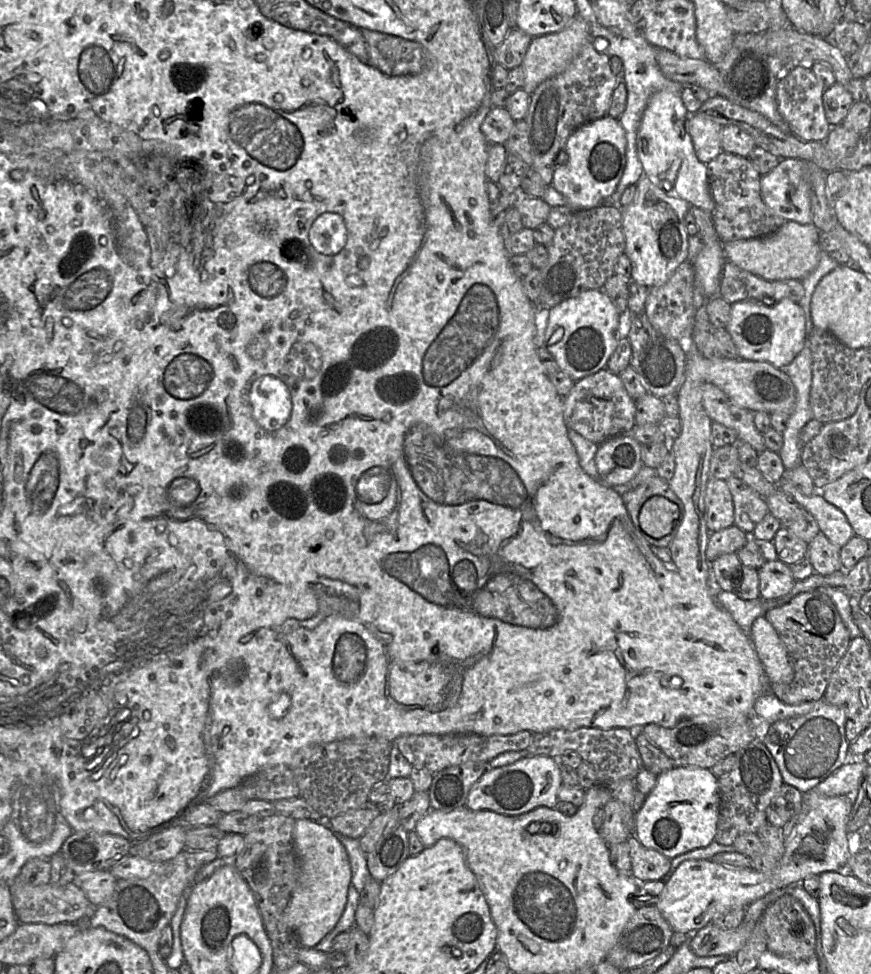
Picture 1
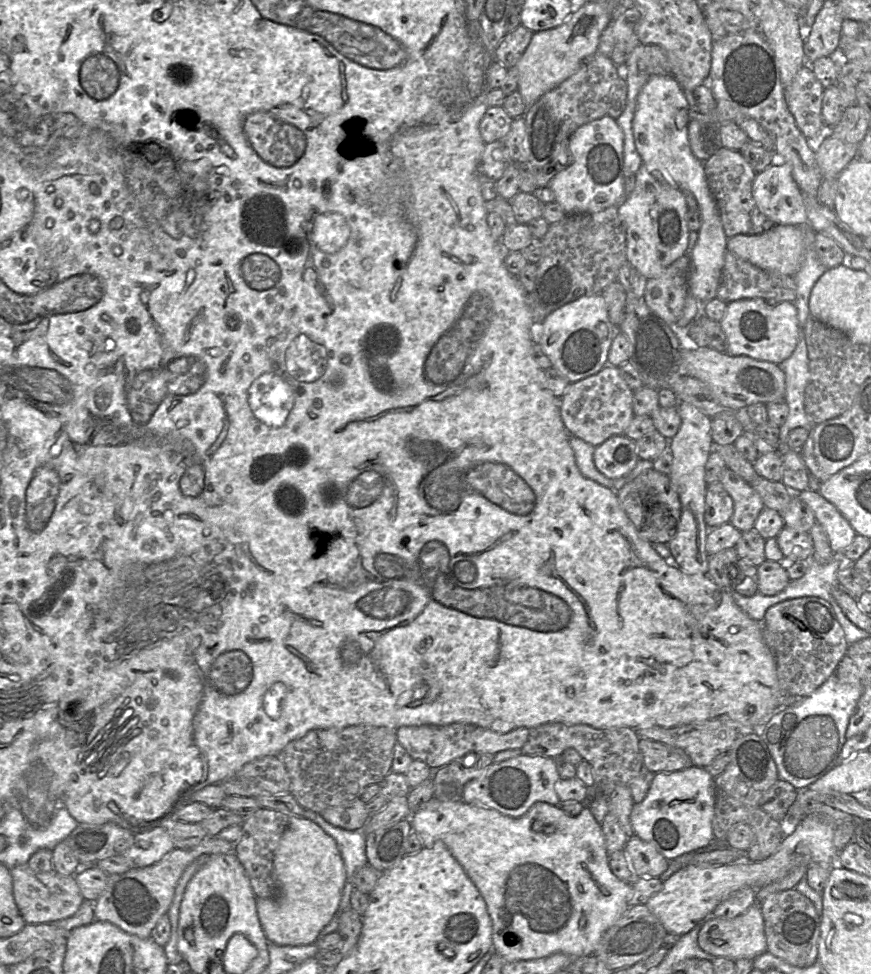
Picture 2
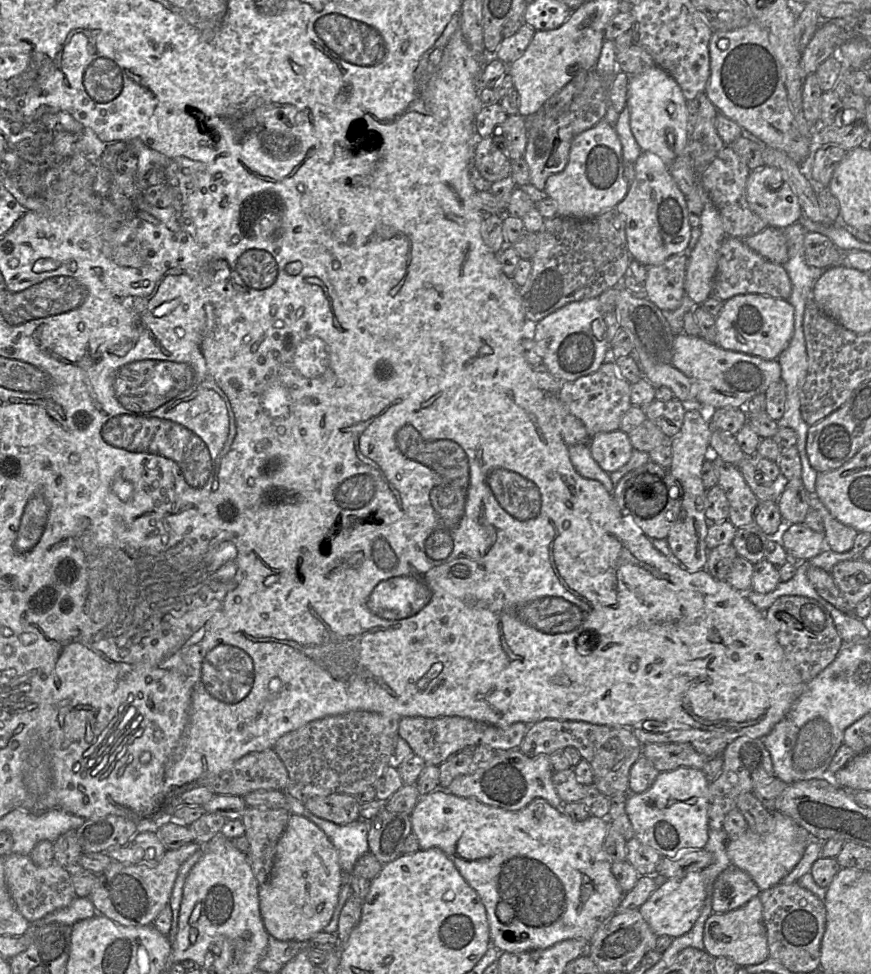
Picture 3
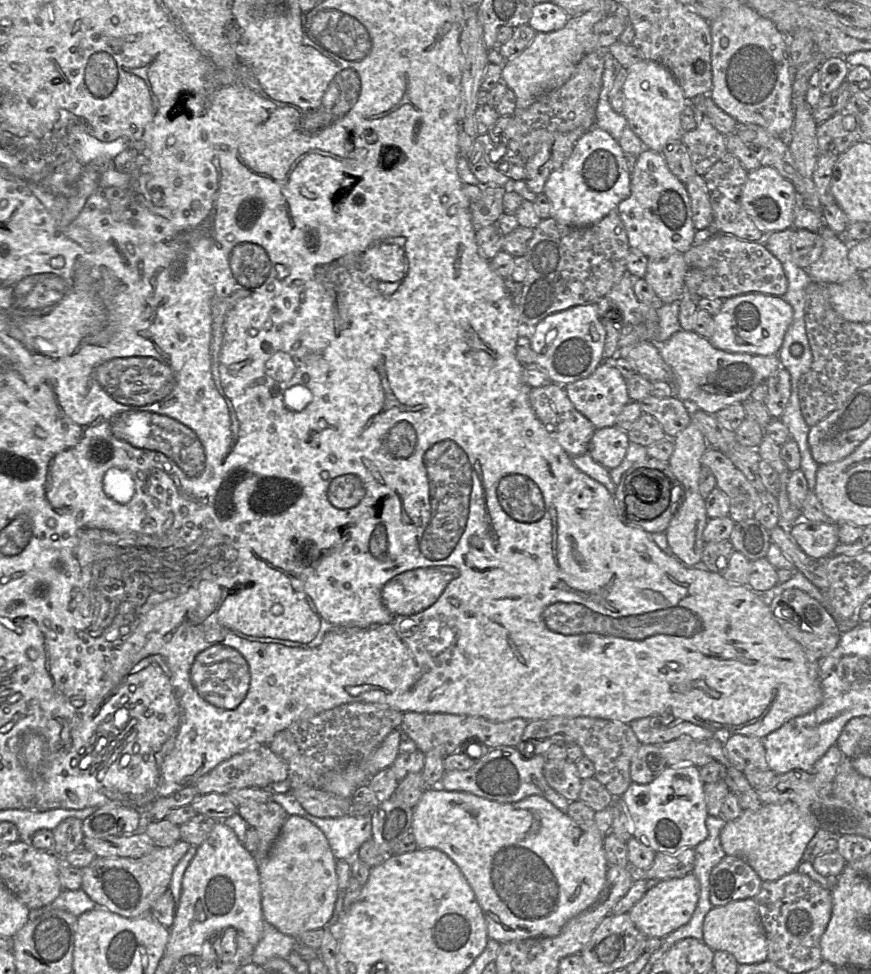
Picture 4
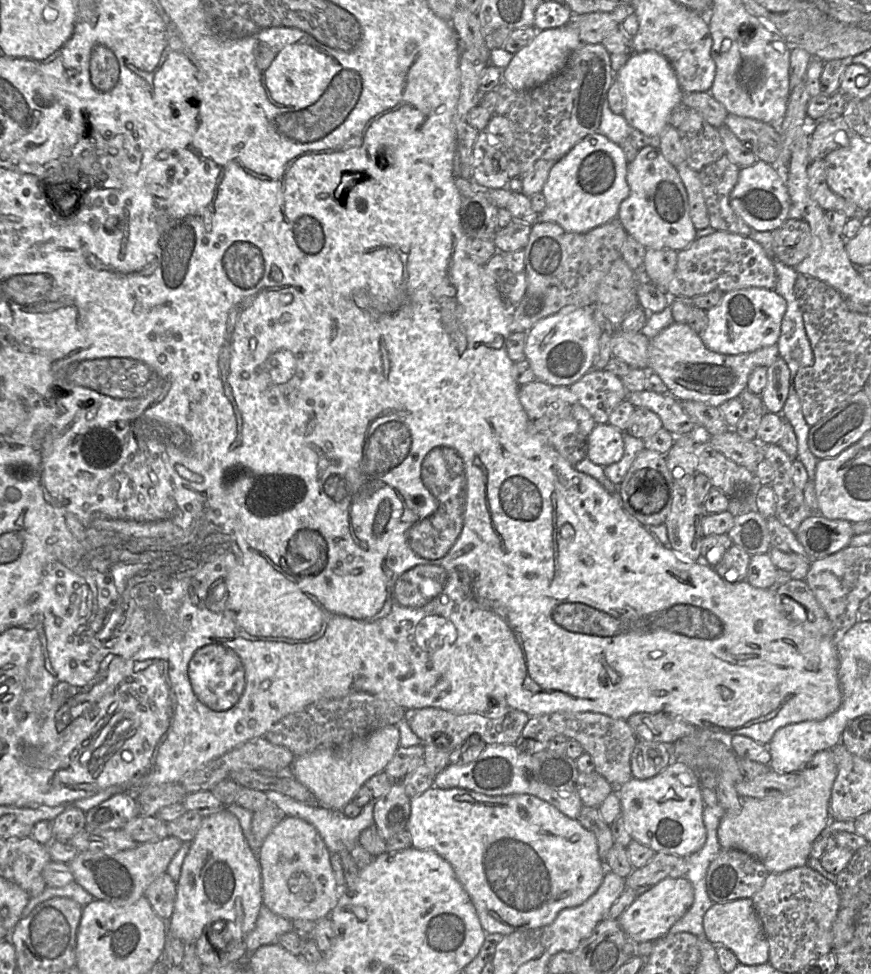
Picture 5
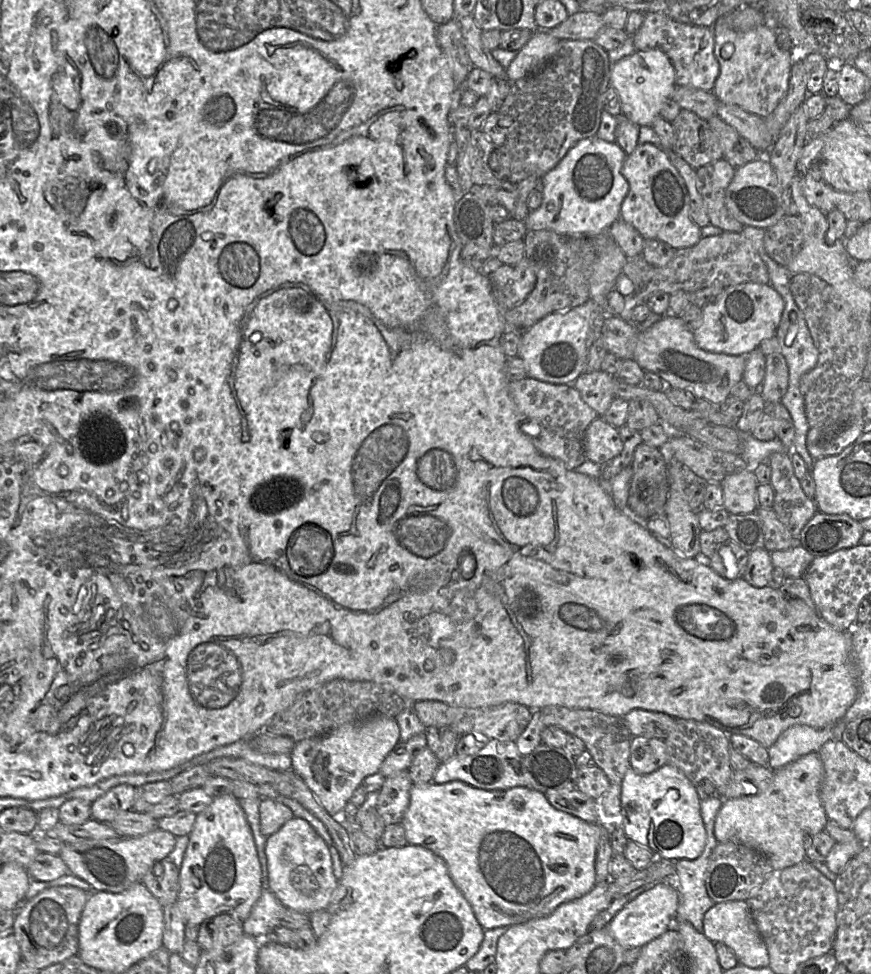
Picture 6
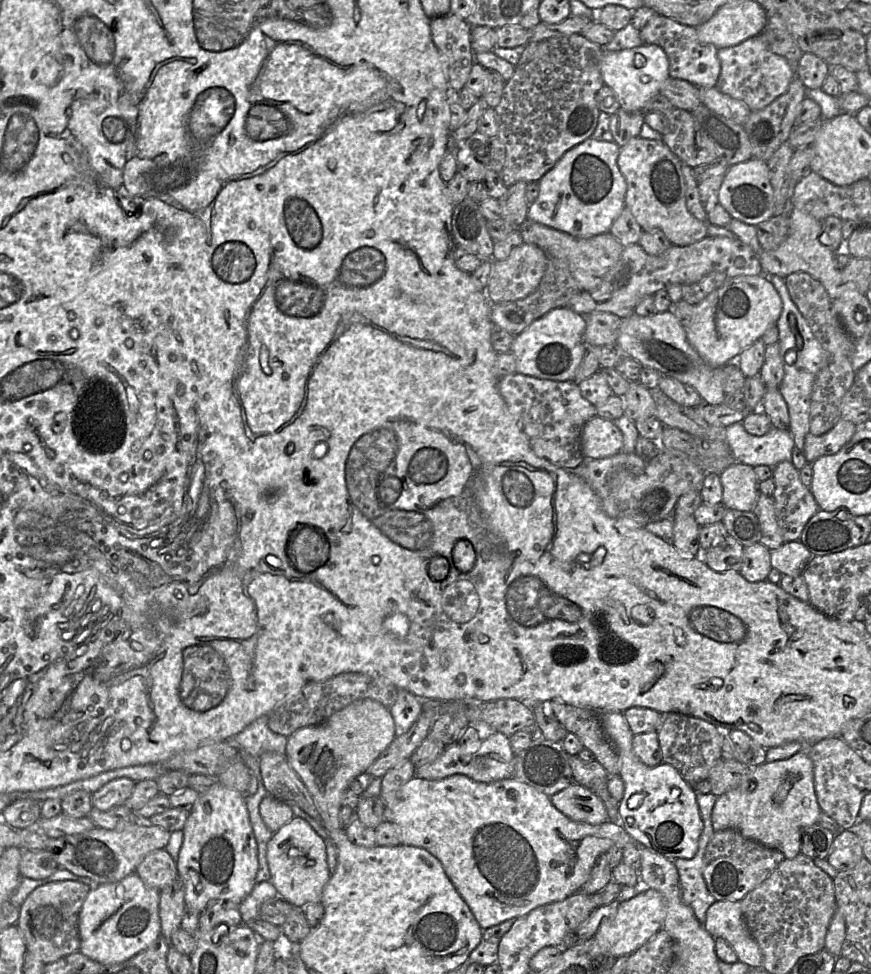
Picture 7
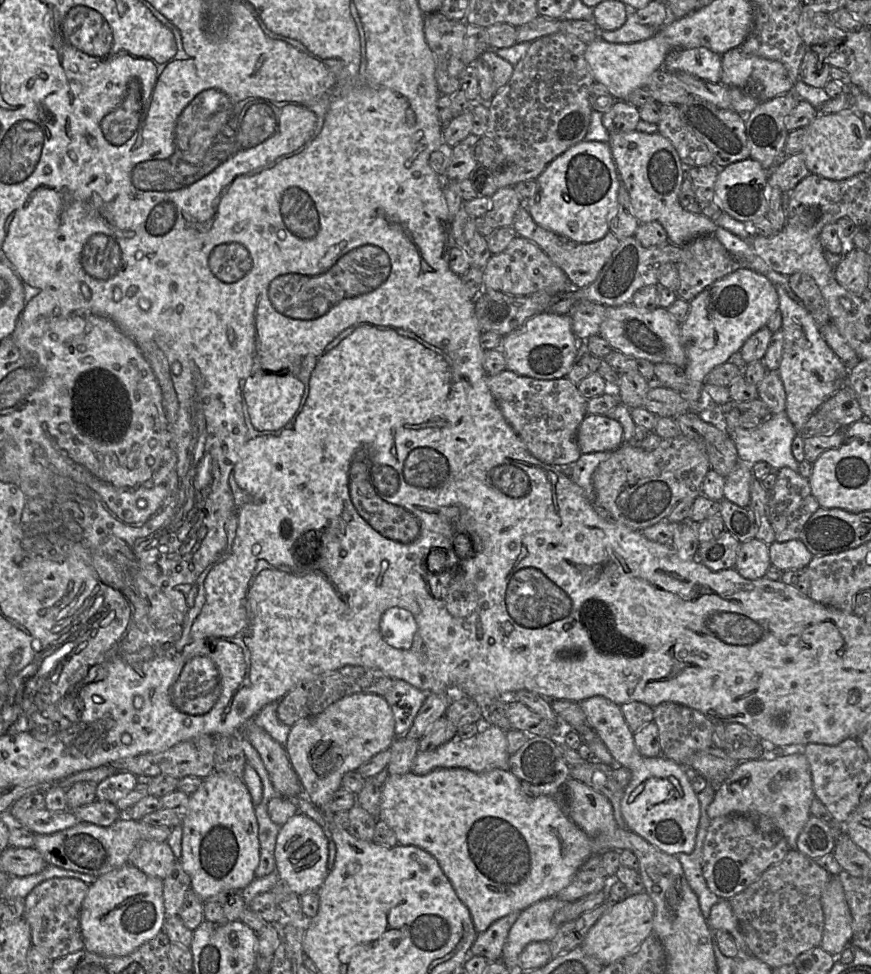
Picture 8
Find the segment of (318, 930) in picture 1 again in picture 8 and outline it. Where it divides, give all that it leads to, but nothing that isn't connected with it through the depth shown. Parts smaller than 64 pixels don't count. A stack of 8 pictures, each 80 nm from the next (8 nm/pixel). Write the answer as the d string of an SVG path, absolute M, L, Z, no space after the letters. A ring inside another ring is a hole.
M299 811L280 828L274 857L279 879L299 896L317 892L329 873L328 840L324 831L314 820Z

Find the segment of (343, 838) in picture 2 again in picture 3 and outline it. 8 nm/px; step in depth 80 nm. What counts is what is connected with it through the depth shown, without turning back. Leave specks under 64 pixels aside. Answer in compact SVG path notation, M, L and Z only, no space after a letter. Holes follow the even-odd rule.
M287 794L287 802L291 814L304 816L323 830L337 850L343 873L352 875L357 860L369 851L370 821L359 819L347 825L338 825L313 815L290 794Z

